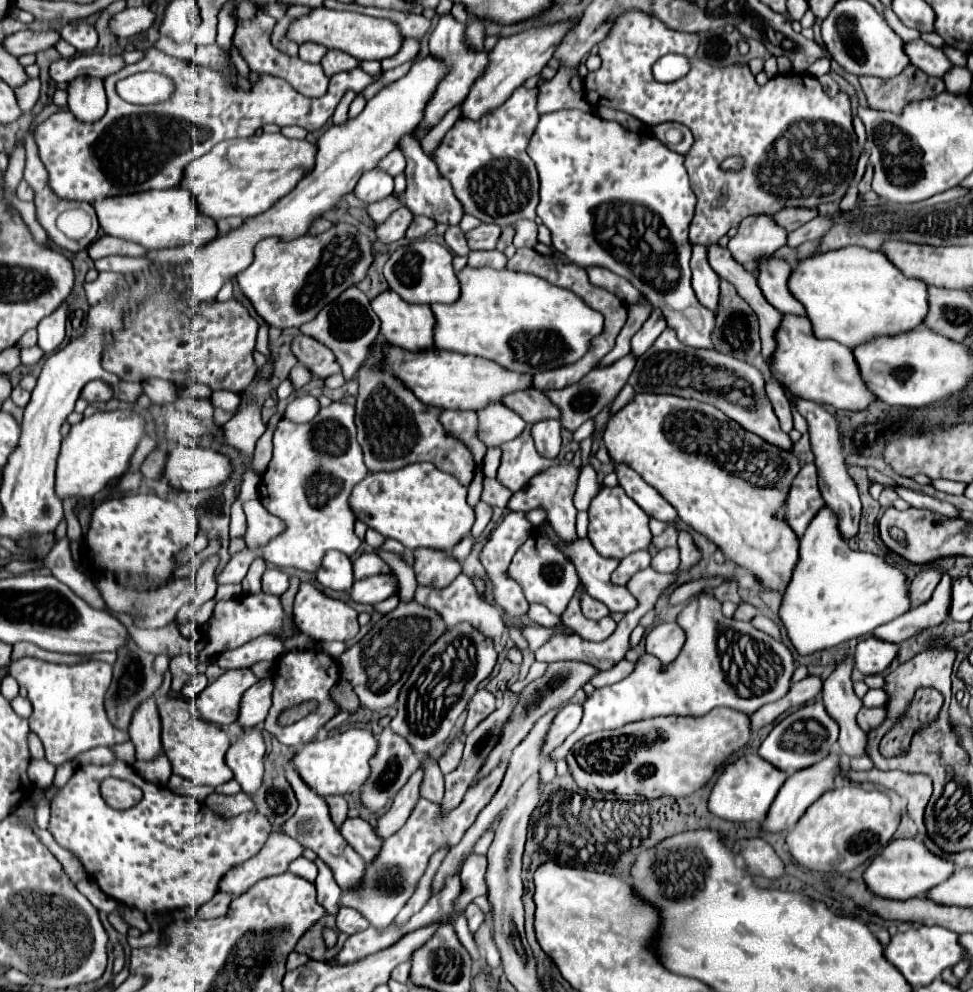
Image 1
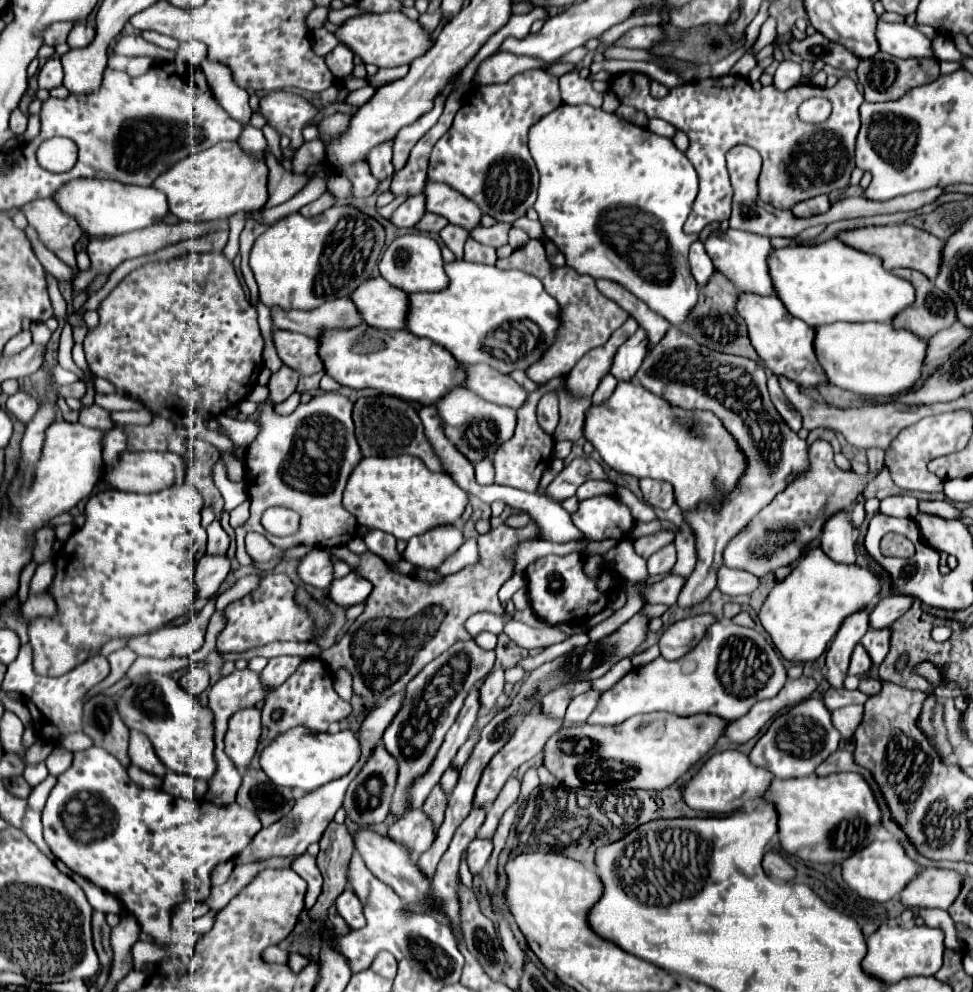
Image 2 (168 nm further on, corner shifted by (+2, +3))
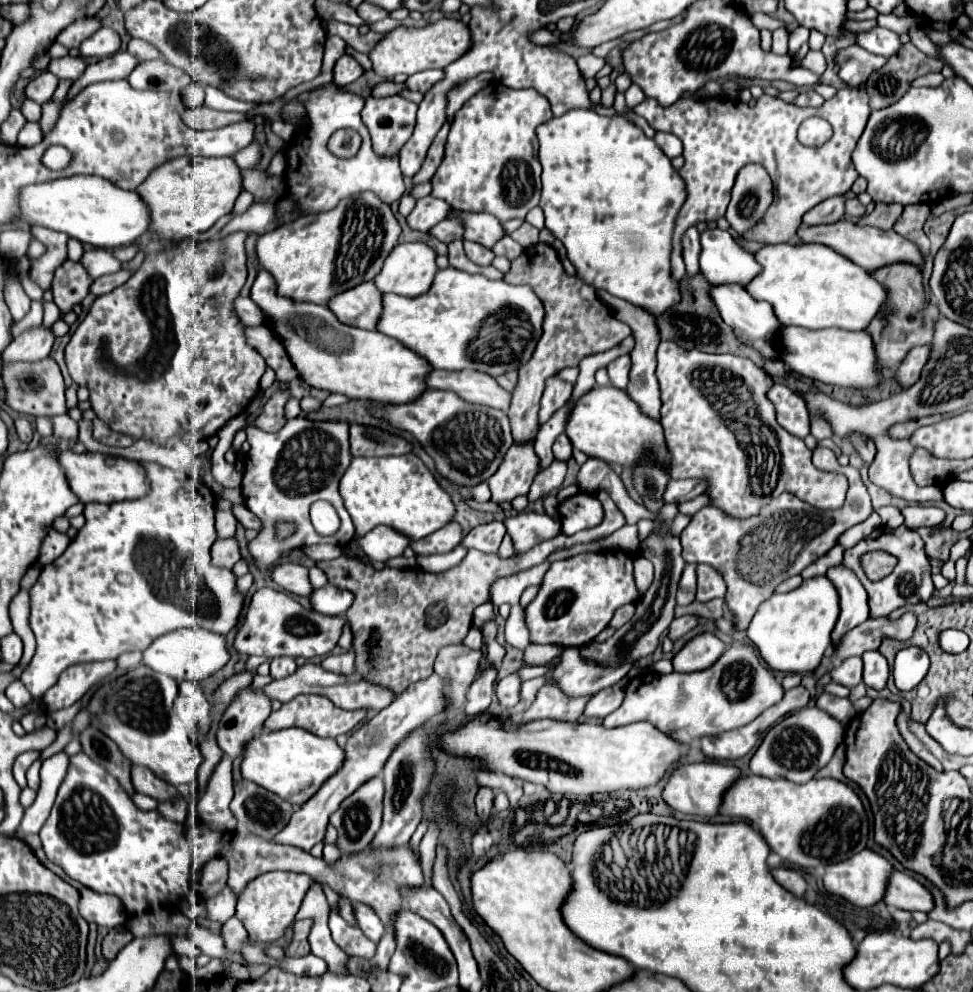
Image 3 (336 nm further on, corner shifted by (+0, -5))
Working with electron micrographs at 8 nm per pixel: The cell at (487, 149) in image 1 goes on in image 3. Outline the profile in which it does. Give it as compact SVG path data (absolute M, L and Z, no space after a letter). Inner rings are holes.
M490 82L484 90L474 94L464 106L456 112L444 160L438 166L432 178L432 196L446 200L454 210L464 212L488 212L496 216L500 222L520 218L524 220L526 214L538 206L540 200L540 162L536 158L536 126L548 122L552 118L550 102L536 92L534 88L514 90L506 88L500 82Z

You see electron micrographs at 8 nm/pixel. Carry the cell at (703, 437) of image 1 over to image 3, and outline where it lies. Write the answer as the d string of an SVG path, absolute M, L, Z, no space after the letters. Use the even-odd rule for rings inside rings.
M596 386L586 396L582 396L572 408L566 434L574 448L588 456L606 460L608 464L636 468L642 460L650 460L650 464L658 464L666 470L672 466L662 424L658 420L650 420L650 416L642 416L638 404L634 404L634 400L630 400L624 390L614 386Z

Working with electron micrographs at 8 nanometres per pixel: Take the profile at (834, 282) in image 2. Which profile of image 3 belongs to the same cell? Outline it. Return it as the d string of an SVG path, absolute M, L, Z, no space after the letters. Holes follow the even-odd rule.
M774 244L758 250L754 256L762 266L762 274L758 274L746 290L756 300L770 302L778 320L786 326L866 330L890 298L890 292L886 292L870 272L822 244Z

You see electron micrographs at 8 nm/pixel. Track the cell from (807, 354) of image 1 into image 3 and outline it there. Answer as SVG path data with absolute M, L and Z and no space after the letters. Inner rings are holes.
M738 284L712 286L710 294L712 294L712 298L718 306L718 312L720 312L722 320L734 330L738 340L742 340L746 346L758 350L760 356L766 358L766 360L780 360L778 358L778 348L776 348L776 334L778 334L778 328L782 328L782 322L774 316L774 310L770 308L770 304L754 300L746 292L746 288L742 288Z

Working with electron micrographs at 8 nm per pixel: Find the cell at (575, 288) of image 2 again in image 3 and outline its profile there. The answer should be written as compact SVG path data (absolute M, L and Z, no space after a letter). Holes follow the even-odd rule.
M548 244L528 246L516 260L512 260L512 268L504 274L504 280L510 284L528 284L536 296L542 300L546 308L544 318L544 334L530 358L528 364L520 368L518 384L512 392L512 406L508 410L508 418L512 424L512 436L516 442L528 442L534 432L538 432L538 410L540 398L544 392L546 378L556 376L560 370L568 366L578 366L582 358L610 350L620 344L624 338L632 334L630 326L616 320L610 310L598 300L596 290L584 284L578 276L568 276L558 260L558 254Z

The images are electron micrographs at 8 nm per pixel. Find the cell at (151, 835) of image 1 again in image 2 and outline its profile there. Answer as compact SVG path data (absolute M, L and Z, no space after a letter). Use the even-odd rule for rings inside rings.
M96 746L74 752L72 766L58 776L46 800L42 826L52 854L98 888L116 892L124 900L126 910L136 916L142 932L158 946L172 946L170 910L184 900L204 902L210 896L210 872L216 864L238 856L262 828L258 816L248 812L248 808L240 808L236 802L228 808L216 808L206 800L194 804L184 798L174 798L164 790L144 790L128 778L126 768L112 754Z

